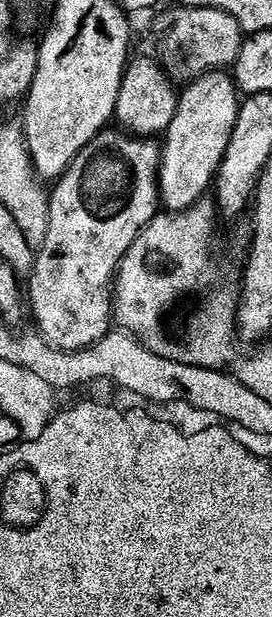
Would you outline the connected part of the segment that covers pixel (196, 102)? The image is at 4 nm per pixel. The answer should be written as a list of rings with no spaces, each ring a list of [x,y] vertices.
[[[222,70],[208,71],[192,78],[191,85],[180,92],[175,117],[163,134],[166,142],[159,149],[159,195],[195,195],[200,200],[206,189],[208,192],[225,156],[241,104],[235,83],[225,74]]]

